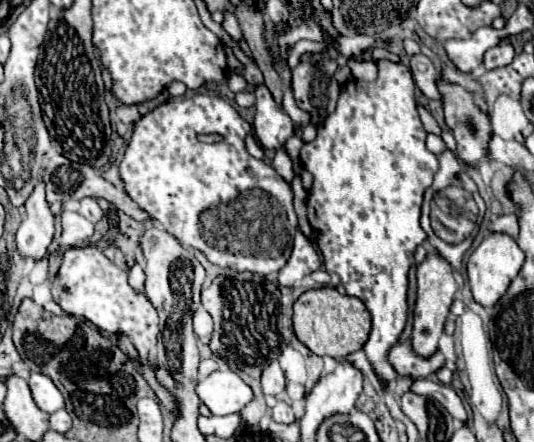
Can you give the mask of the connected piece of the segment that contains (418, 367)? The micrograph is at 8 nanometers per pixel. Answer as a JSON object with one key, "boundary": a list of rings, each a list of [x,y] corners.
{"boundary":[[[411,341],[405,343],[397,343],[391,353],[389,353],[389,361],[391,365],[395,365],[399,375],[411,375],[415,379],[427,377],[431,373],[435,373],[439,367],[443,367],[445,359],[441,355],[441,351],[435,351],[431,357],[421,357],[413,351]]]}

